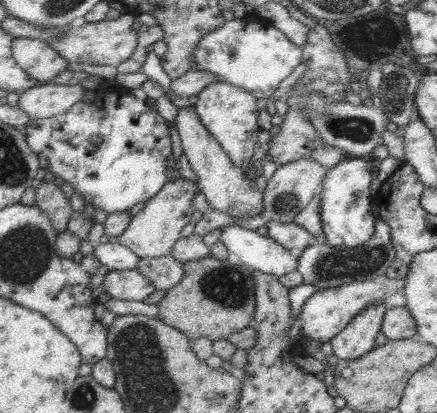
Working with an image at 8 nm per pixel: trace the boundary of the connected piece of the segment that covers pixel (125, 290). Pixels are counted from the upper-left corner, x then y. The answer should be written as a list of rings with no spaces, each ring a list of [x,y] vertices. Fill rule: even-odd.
[[[137,268],[109,270],[102,285],[107,295],[122,300],[144,301],[155,293],[155,284],[149,282]]]

